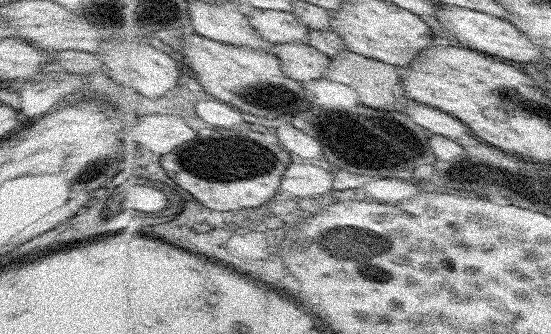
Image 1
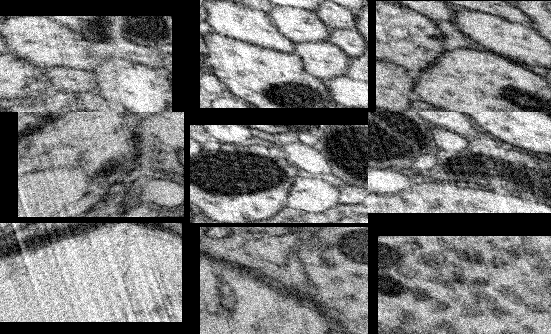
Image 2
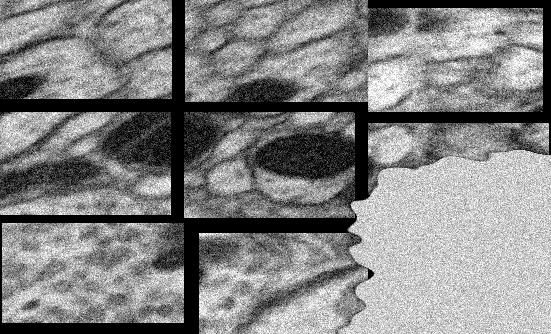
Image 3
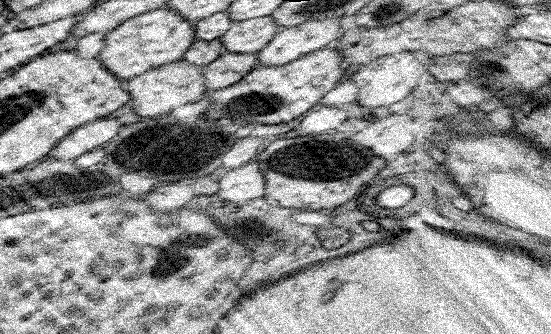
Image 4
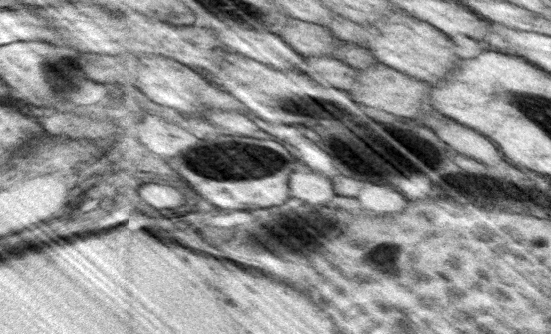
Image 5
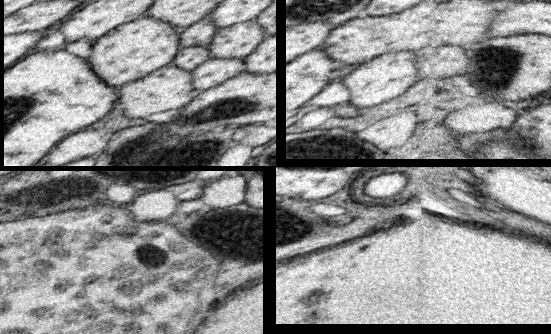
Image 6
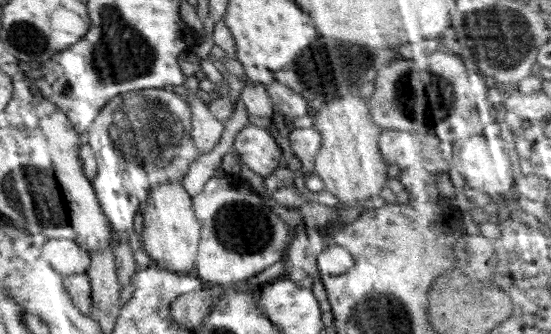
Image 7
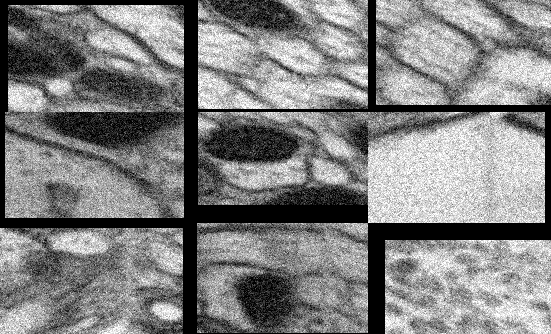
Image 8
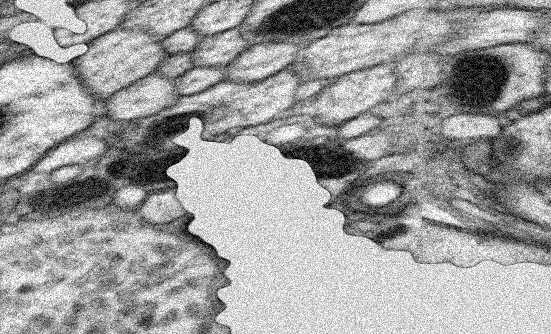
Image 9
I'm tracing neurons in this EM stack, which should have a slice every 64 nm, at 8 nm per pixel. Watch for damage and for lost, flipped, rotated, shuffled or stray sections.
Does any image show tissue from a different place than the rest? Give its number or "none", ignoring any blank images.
7

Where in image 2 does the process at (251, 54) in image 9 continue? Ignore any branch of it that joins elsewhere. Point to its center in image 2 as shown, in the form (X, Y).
(244, 22)

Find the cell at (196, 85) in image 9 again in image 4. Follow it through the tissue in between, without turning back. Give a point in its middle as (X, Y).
(224, 71)

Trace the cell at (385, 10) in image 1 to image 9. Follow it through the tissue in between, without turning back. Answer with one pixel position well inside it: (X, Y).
(122, 56)

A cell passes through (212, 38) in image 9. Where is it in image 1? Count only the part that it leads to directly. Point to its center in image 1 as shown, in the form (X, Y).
(277, 27)

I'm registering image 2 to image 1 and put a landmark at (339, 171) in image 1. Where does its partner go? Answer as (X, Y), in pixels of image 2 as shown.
(345, 184)

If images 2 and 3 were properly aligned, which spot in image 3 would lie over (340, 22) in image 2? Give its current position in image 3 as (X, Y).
(227, 16)

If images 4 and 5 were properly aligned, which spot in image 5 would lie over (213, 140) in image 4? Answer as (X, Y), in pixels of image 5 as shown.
(337, 140)

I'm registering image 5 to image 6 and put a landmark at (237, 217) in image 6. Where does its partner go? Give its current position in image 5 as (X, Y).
(300, 214)

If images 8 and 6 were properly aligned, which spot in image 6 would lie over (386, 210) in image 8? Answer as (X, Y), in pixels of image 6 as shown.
(524, 310)

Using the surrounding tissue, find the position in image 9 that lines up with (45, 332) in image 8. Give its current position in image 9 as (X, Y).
(504, 216)

